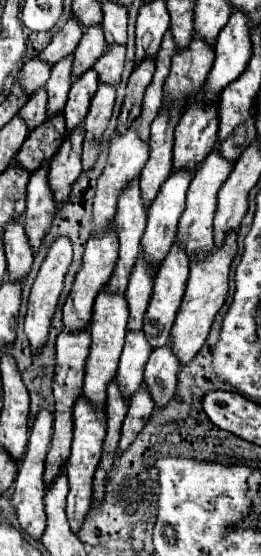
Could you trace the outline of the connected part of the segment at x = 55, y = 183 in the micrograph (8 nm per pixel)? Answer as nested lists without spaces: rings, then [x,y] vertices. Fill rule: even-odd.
[[[76,129],[76,133],[68,135],[64,139],[60,151],[54,155],[54,159],[50,163],[48,179],[50,179],[52,195],[54,195],[54,201],[56,201],[58,209],[68,201],[74,181],[82,173],[82,165],[80,165],[82,137],[84,137],[82,129]]]

